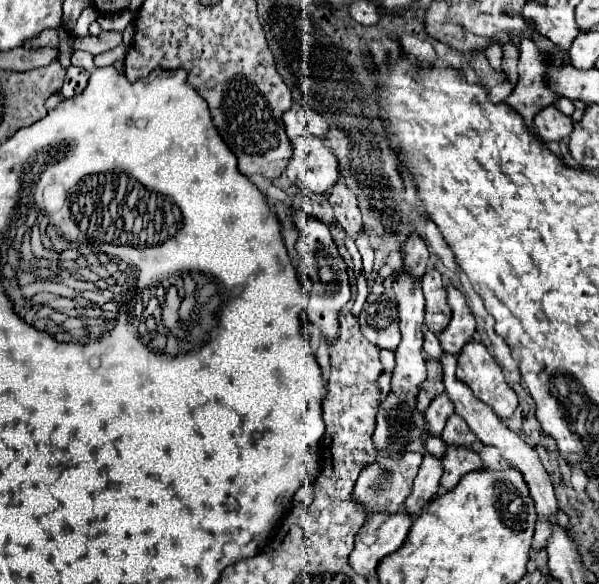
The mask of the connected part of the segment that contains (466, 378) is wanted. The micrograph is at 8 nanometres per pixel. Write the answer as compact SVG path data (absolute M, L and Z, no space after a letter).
M472 340L458 356L456 378L464 382L478 400L486 402L500 420L512 416L518 406L514 390L508 386L500 366L482 342Z

